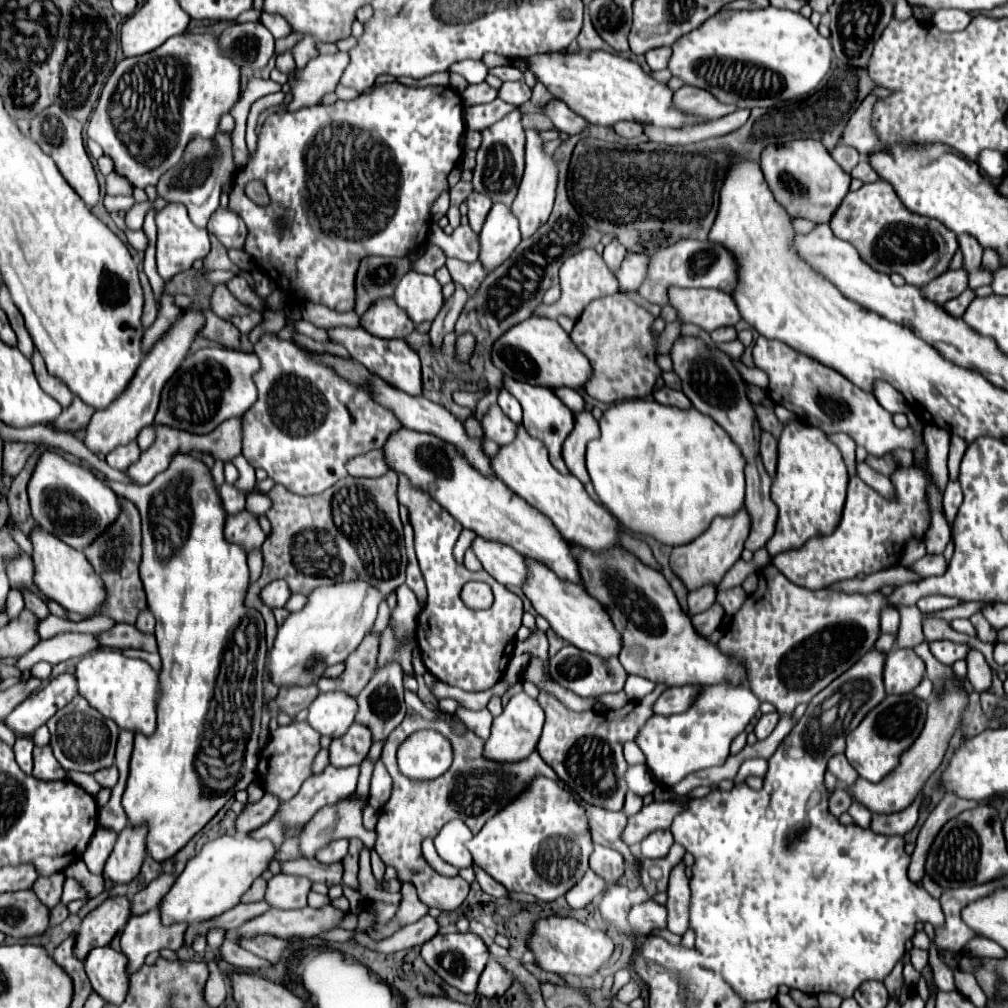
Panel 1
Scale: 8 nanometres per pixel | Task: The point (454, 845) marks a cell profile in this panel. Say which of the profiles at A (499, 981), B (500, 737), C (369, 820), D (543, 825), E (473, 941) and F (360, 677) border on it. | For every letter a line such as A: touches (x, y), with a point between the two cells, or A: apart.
A: apart
B: apart
C: apart
D: touches (469, 849)
E: apart
F: apart

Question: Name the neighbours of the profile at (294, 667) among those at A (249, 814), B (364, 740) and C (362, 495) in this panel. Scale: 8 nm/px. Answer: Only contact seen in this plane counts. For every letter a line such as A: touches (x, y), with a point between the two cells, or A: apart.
A: apart
B: apart
C: touches (348, 581)

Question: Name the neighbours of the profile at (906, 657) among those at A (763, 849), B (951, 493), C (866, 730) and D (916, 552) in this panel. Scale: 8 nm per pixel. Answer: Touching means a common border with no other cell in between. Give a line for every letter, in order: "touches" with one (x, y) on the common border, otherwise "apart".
A: touches (882, 675)
B: apart
C: touches (900, 693)
D: apart

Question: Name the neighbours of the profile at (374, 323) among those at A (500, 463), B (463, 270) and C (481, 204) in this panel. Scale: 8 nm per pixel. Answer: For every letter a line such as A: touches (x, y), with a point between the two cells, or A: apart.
A: apart
B: apart
C: apart

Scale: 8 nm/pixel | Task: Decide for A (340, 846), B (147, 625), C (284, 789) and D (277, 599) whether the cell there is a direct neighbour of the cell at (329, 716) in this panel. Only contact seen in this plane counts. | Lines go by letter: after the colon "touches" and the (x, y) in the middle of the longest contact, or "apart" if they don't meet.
A: apart
B: apart
C: touches (313, 728)
D: apart

